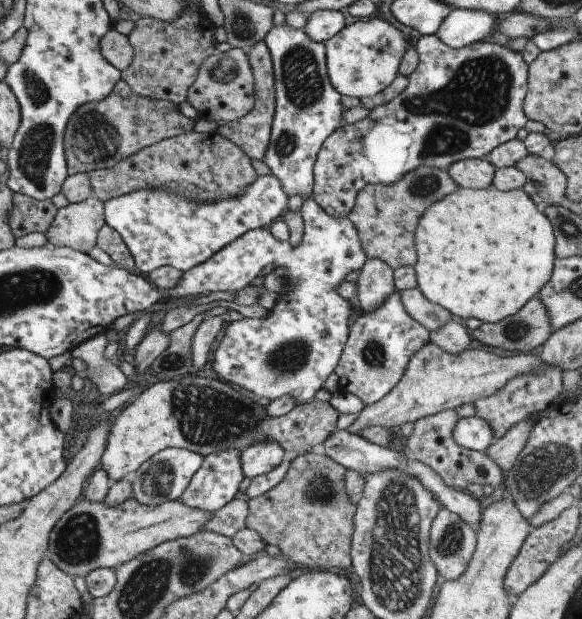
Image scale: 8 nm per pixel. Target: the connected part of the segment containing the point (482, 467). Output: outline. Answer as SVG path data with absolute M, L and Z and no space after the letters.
M442 410L417 419L413 422L411 435L406 439L407 455L433 470L443 480L444 485L452 489L464 491L469 483L488 485L492 489L498 489L504 478L497 464L482 452L463 448L454 443L451 431L454 422L459 419L454 410Z

